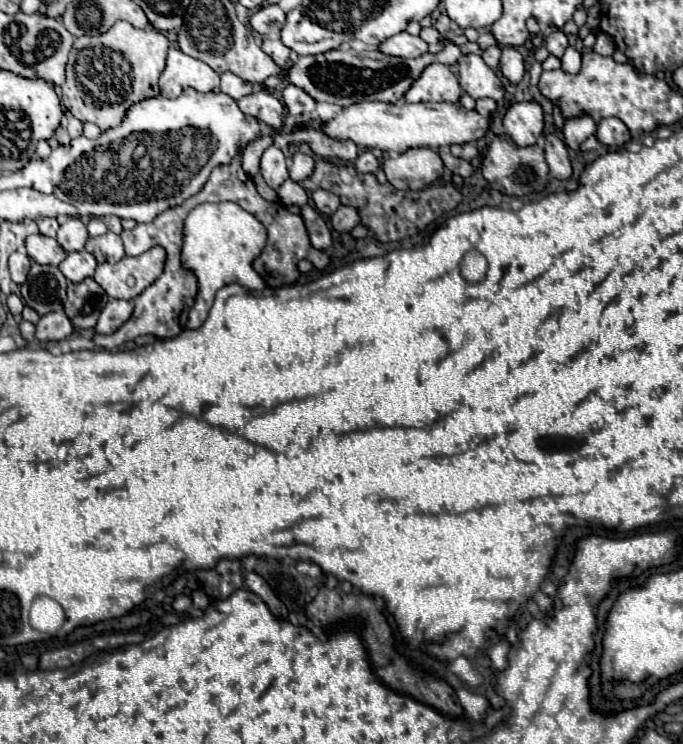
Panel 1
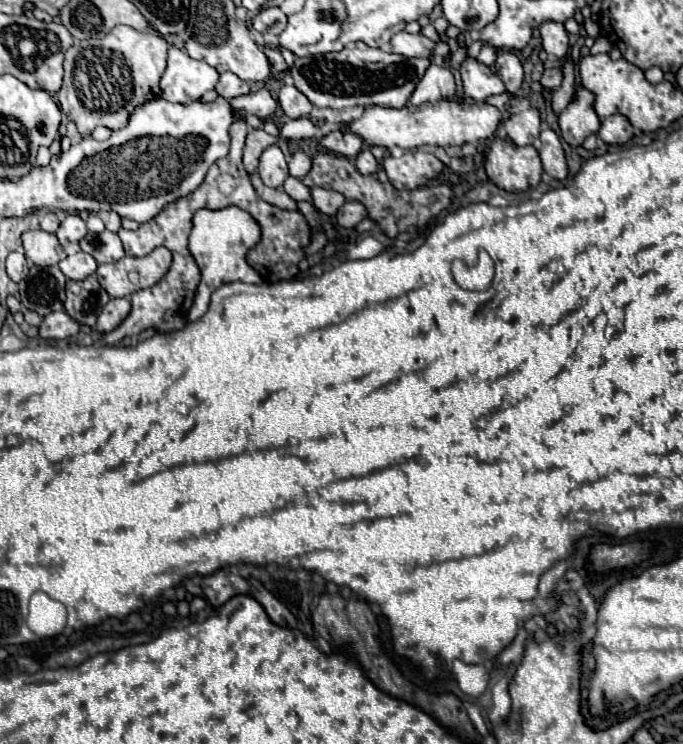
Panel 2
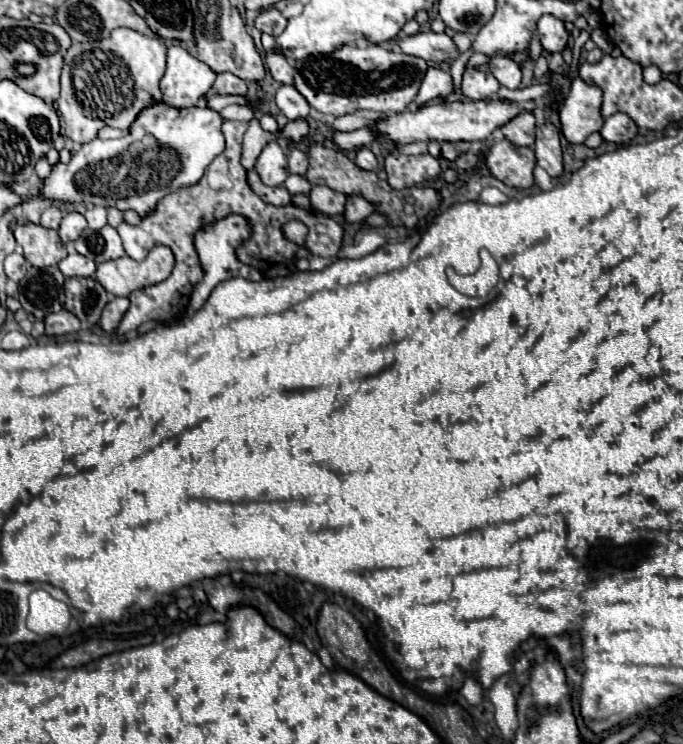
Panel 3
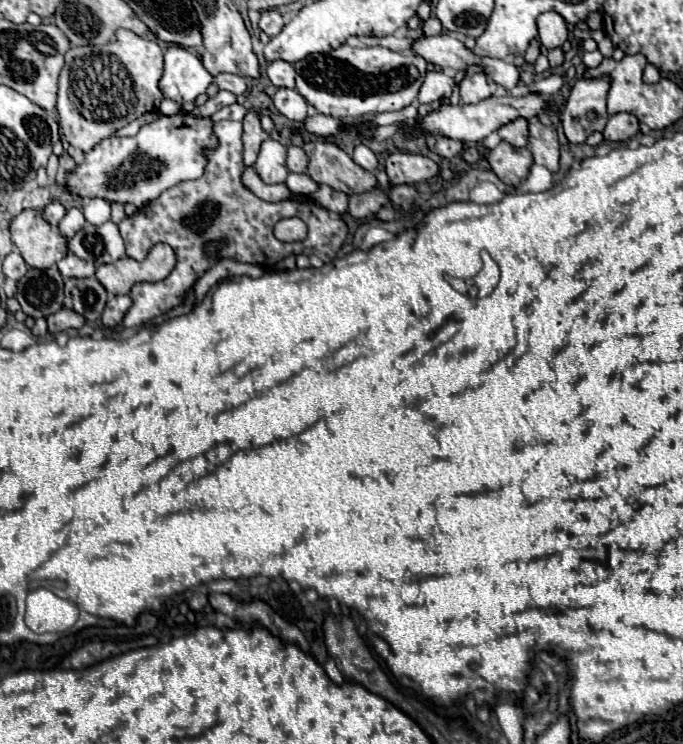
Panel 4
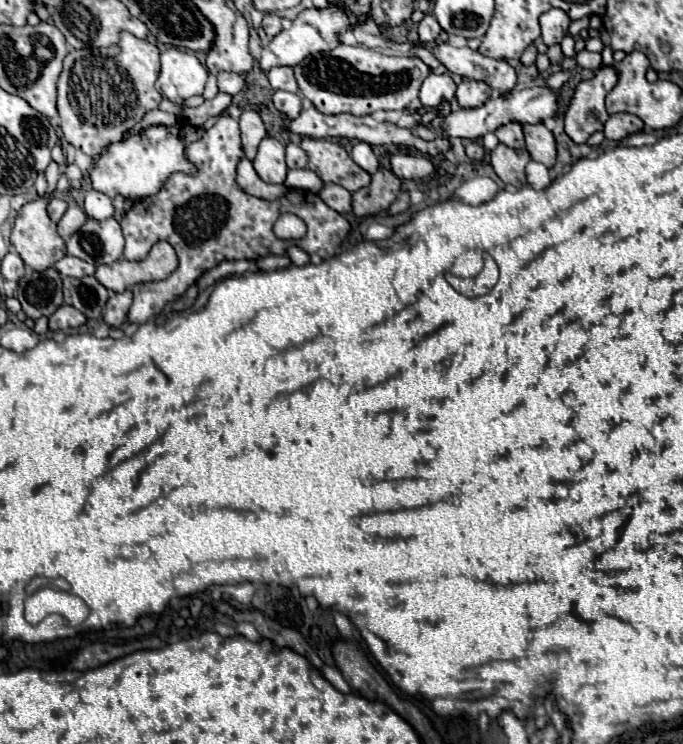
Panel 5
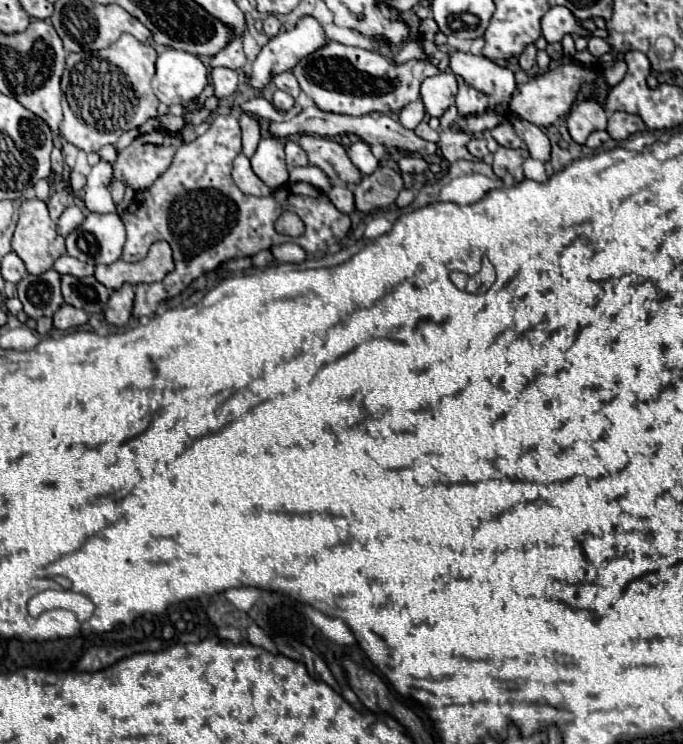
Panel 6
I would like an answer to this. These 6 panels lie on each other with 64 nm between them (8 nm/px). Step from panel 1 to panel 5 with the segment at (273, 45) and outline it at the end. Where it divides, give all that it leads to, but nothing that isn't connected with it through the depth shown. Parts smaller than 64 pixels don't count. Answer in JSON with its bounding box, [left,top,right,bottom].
[268,68,298,92]

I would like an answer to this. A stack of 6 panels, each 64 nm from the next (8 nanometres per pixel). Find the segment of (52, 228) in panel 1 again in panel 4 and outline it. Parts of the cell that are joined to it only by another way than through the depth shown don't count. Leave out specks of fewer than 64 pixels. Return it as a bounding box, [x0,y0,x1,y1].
[44,202,66,226]

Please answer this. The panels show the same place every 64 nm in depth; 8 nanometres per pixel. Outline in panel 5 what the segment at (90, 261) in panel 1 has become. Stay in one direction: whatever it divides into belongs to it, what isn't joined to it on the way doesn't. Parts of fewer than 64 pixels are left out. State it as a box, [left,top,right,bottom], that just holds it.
[54,256,94,278]

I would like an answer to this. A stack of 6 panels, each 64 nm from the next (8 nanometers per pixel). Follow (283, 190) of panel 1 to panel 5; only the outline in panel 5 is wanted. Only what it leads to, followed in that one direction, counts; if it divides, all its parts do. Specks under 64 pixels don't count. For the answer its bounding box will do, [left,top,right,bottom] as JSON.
[286,168,324,192]

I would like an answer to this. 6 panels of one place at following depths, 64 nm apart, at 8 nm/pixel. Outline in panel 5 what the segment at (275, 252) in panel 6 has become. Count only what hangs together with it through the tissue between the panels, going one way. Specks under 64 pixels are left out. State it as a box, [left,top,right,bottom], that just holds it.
[286,246,310,266]

